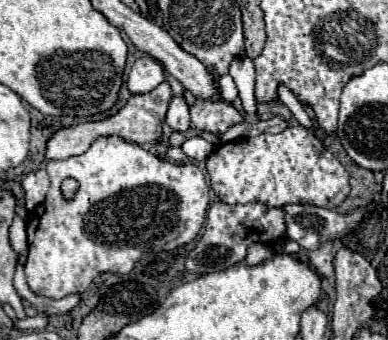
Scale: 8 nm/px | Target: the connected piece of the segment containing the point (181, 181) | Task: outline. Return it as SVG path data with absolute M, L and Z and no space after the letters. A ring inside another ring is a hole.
M100 136L84 154L66 160L48 160L46 172L50 176L46 200L26 218L28 260L24 270L30 290L38 296L58 300L74 292L84 292L92 280L104 272L128 274L144 254L146 242L152 242L154 250L174 250L182 244L190 244L206 220L210 188L204 172L194 162L160 160L140 144L120 136ZM66 178L78 182L78 190L72 198L66 198L62 192Z

